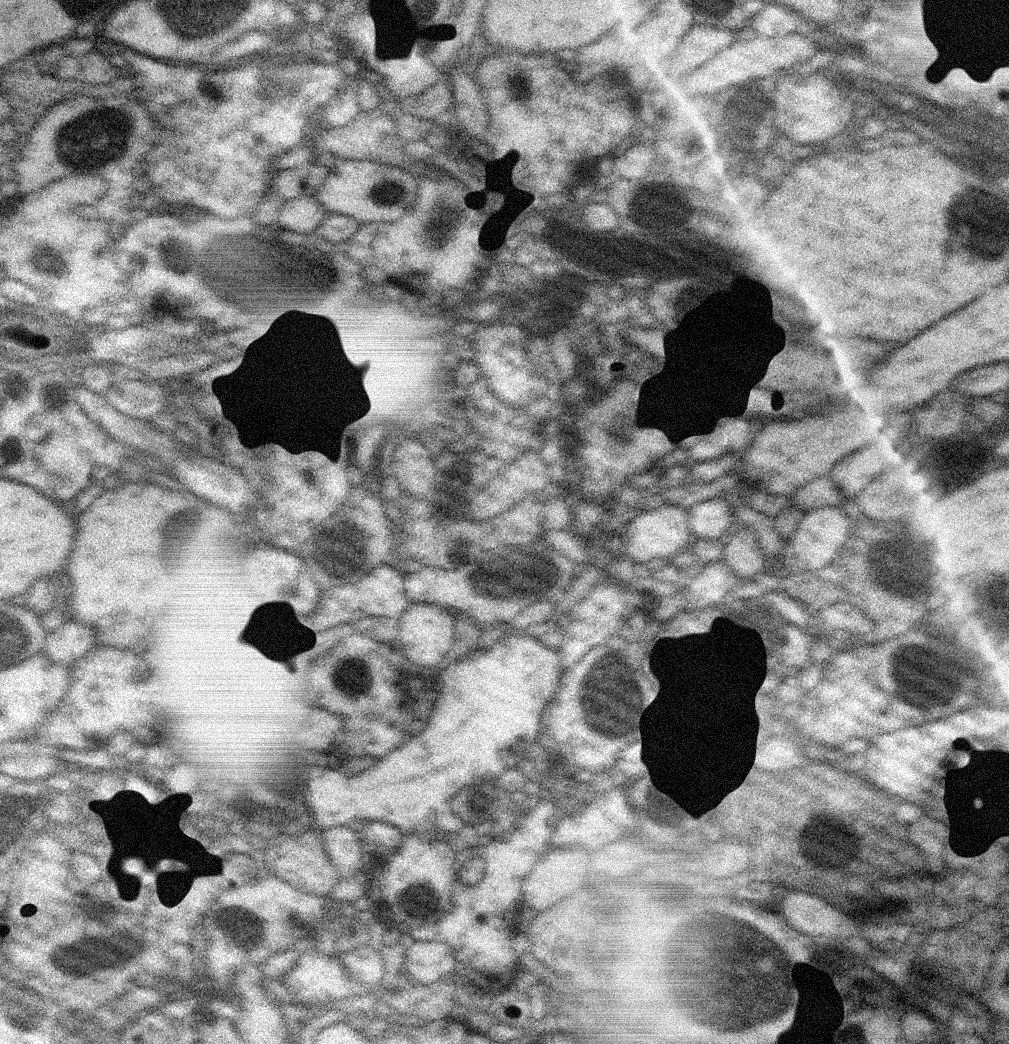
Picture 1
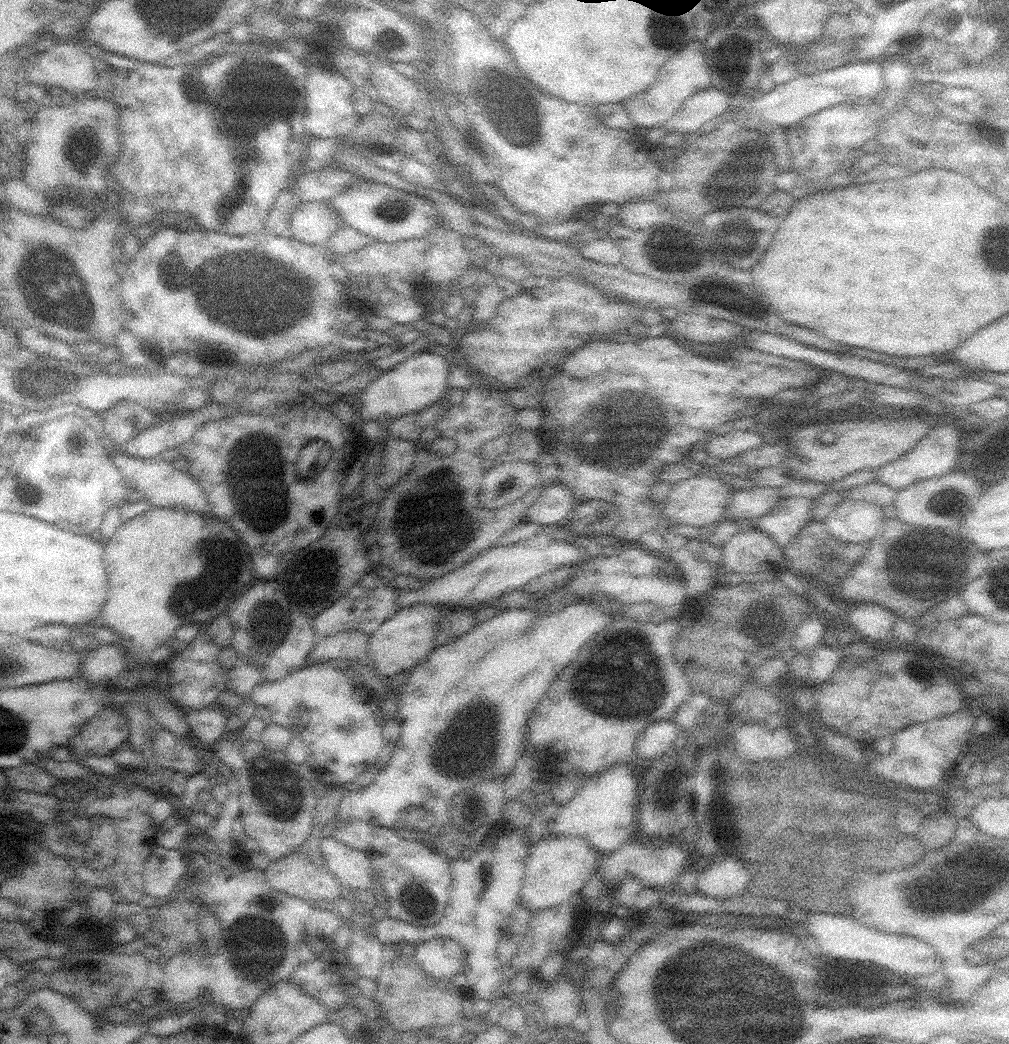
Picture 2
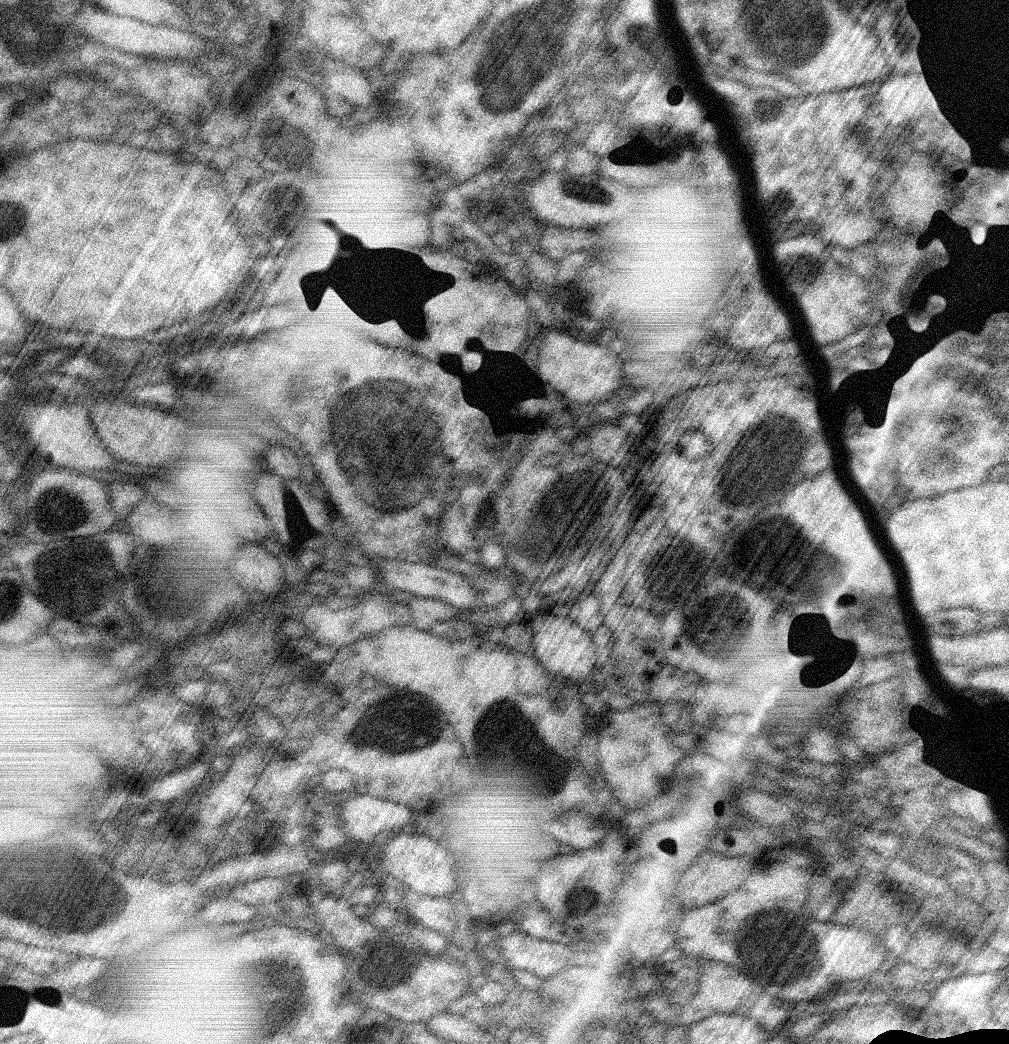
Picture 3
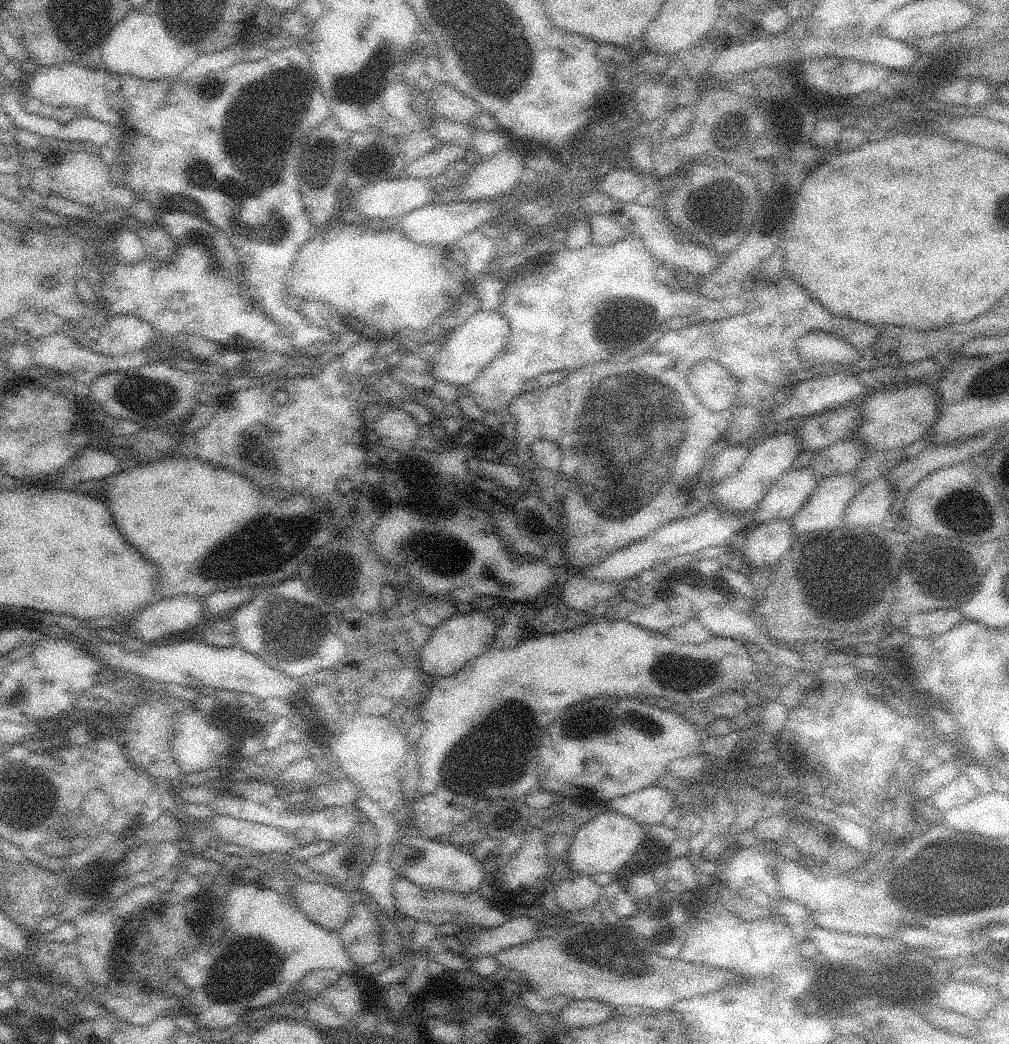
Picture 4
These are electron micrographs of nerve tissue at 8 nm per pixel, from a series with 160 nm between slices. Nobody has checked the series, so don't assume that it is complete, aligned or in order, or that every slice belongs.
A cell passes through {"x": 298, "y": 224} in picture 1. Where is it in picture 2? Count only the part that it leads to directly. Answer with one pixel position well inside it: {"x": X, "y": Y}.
{"x": 312, "y": 224}

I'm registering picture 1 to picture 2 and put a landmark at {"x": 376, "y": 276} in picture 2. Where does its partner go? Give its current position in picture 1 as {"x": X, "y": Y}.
{"x": 383, "y": 258}

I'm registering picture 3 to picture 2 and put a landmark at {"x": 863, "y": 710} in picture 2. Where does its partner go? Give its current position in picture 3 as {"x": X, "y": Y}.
{"x": 149, "y": 736}

